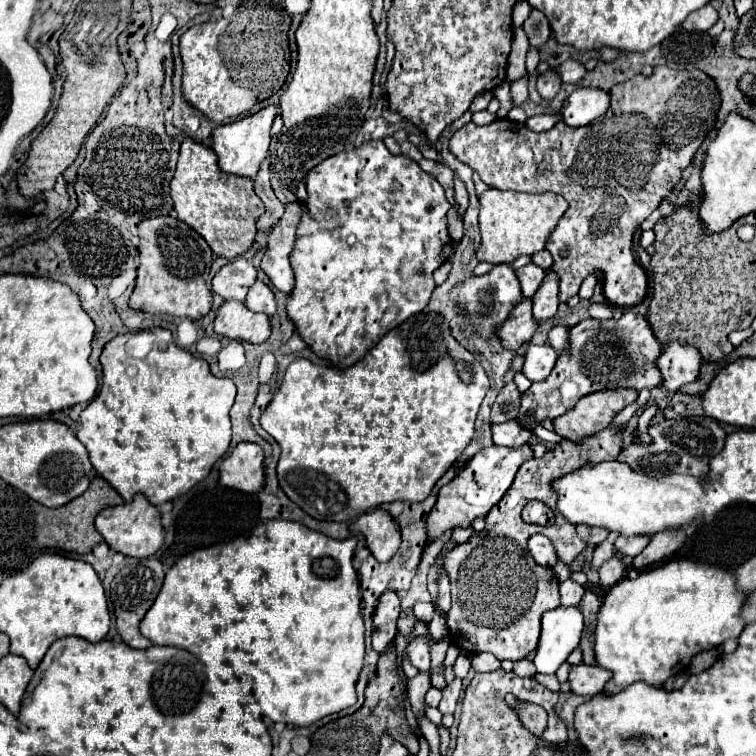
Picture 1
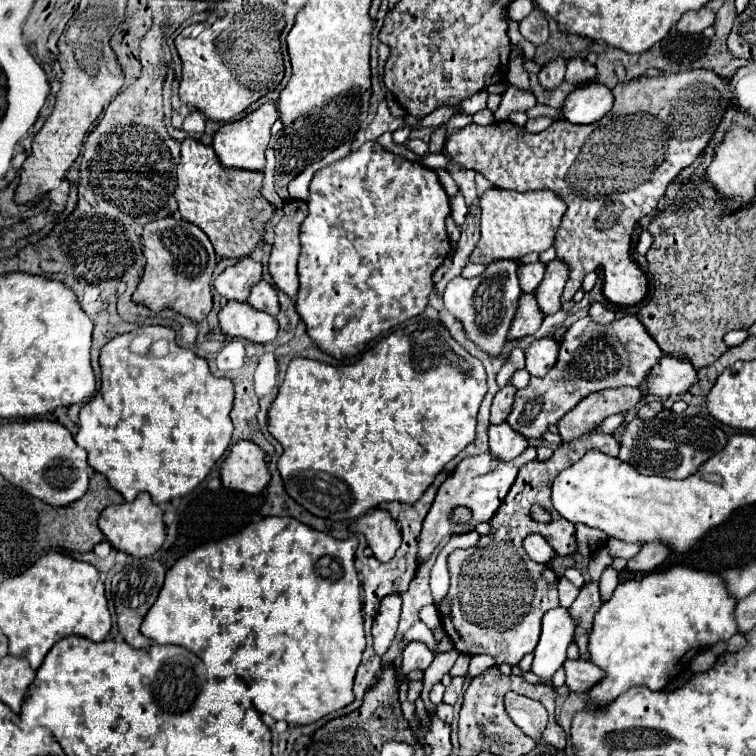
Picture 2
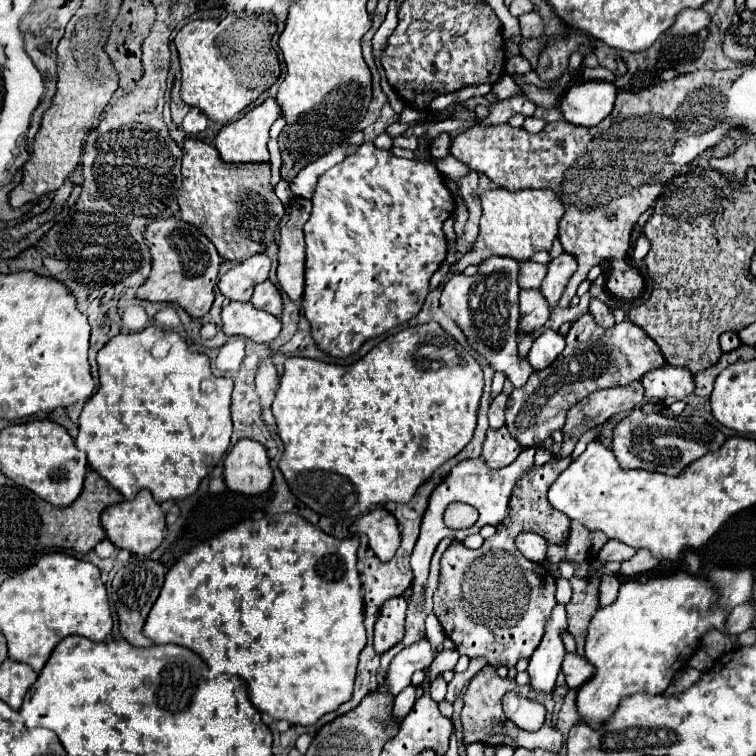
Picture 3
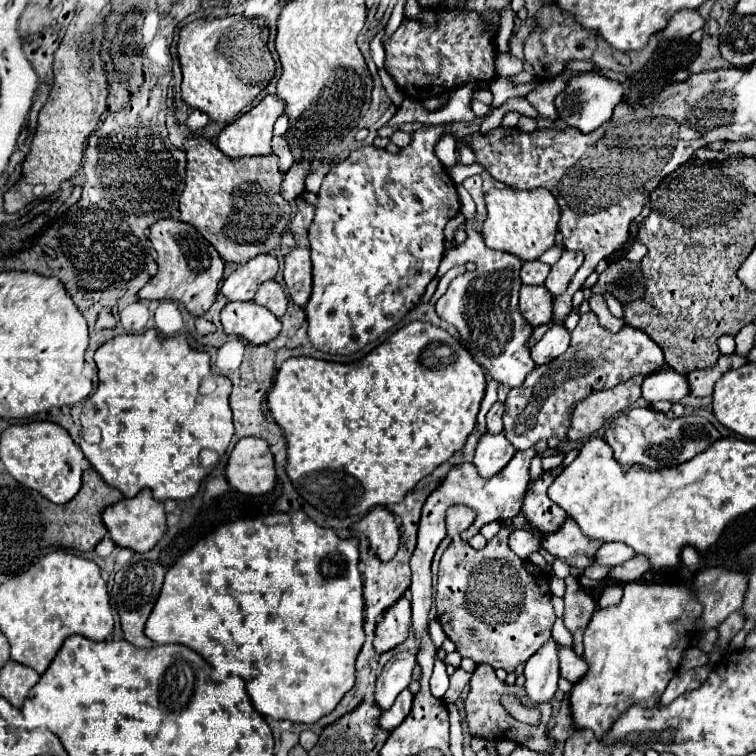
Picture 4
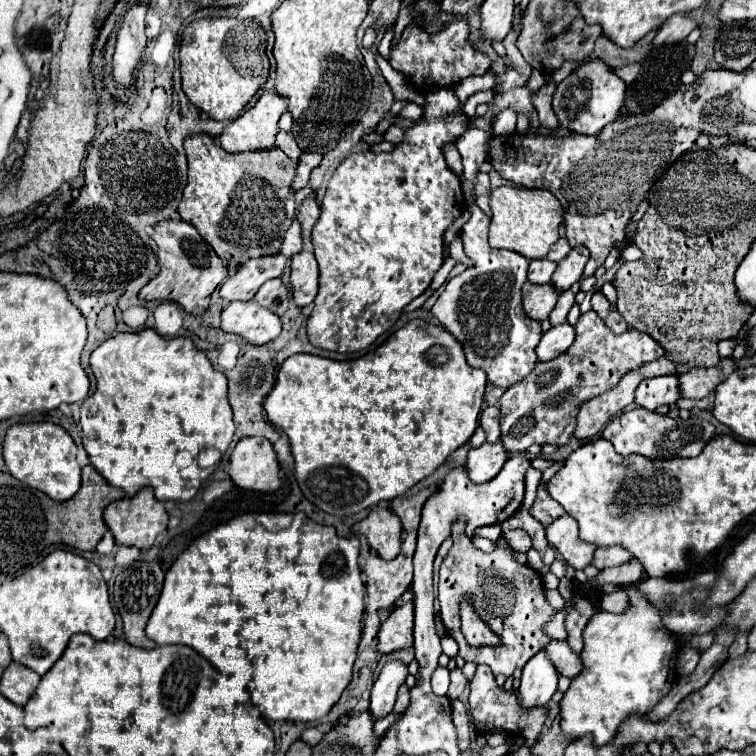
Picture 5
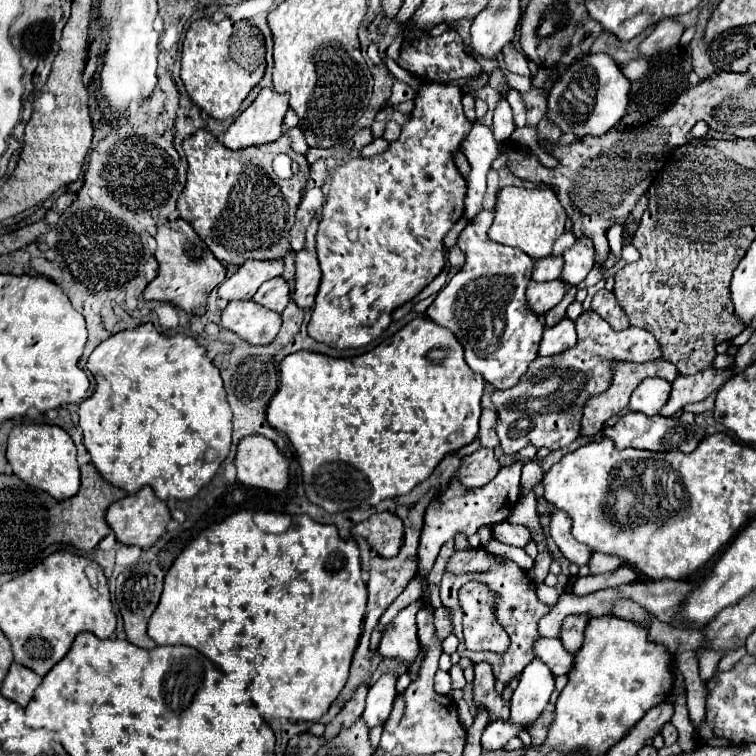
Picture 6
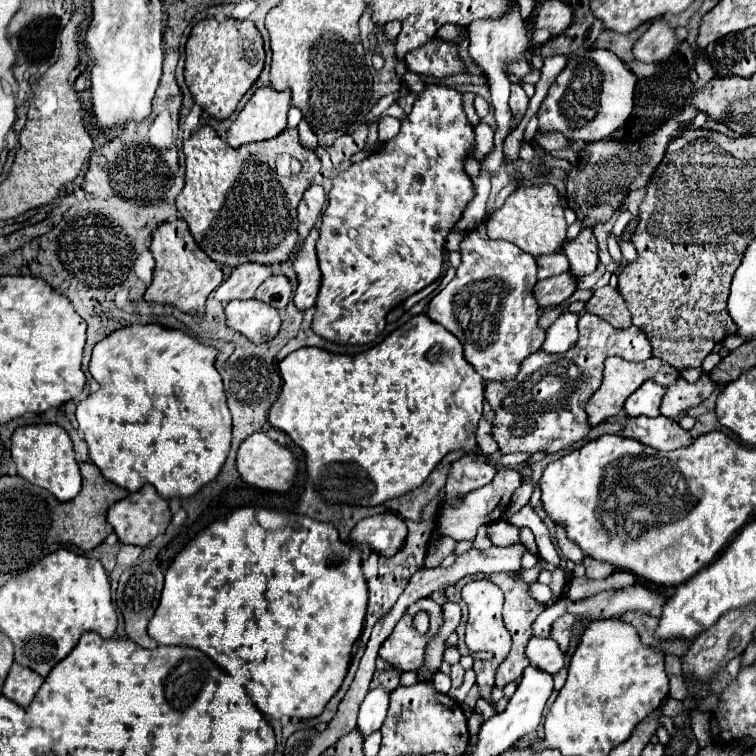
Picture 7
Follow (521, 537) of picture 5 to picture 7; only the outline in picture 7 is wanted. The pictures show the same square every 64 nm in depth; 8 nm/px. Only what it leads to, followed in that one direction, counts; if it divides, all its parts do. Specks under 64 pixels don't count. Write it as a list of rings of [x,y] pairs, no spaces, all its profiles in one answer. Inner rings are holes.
[[[500,520],[500,522],[488,524],[488,536],[494,546],[510,546],[520,542],[520,528]]]

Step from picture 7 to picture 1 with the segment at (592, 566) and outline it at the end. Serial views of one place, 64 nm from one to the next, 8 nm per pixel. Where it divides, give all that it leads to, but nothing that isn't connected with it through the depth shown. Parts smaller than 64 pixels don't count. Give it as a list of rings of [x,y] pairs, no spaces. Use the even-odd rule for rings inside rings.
[[[620,536],[616,540],[616,552],[618,554],[624,554],[624,556],[638,556],[650,542],[650,536],[632,536],[632,538],[626,538],[626,536]]]

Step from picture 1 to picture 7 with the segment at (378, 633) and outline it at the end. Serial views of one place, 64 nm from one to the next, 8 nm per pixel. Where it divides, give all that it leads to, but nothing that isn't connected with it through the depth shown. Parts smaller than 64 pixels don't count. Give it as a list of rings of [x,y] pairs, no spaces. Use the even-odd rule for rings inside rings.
[[[432,598],[414,602],[412,606],[406,608],[404,616],[400,618],[400,622],[392,630],[392,634],[380,646],[380,652],[378,652],[380,658],[384,662],[400,668],[402,672],[418,670],[424,664],[424,648],[426,648],[428,640],[438,632],[440,624],[442,624],[442,610]],[[420,610],[430,610],[430,616],[432,616],[432,628],[424,636],[418,634],[416,628],[412,626],[412,620],[414,620],[416,612],[420,612]]]

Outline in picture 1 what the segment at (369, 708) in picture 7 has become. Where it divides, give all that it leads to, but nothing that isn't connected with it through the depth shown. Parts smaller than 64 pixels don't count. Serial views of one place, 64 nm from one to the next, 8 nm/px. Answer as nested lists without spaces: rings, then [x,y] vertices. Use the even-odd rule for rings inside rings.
[[[430,632],[424,634],[424,636],[418,636],[410,642],[408,658],[418,670],[430,670],[430,646],[434,642],[438,642],[438,640],[434,640]]]

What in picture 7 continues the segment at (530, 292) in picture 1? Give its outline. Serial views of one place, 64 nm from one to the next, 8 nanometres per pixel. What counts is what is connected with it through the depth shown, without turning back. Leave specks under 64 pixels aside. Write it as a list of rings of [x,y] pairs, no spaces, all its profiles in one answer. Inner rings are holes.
[[[564,252],[540,256],[540,258],[536,258],[536,262],[538,262],[538,274],[536,274],[538,280],[546,280],[546,278],[568,272],[568,258]]]

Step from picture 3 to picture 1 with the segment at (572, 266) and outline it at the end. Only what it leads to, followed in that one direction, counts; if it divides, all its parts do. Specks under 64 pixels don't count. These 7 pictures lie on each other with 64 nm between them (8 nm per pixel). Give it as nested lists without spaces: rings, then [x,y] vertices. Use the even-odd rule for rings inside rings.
[[[548,270],[544,282],[540,284],[540,290],[532,298],[532,314],[538,322],[542,322],[554,318],[556,310],[558,310],[558,282],[556,282],[556,274]]]

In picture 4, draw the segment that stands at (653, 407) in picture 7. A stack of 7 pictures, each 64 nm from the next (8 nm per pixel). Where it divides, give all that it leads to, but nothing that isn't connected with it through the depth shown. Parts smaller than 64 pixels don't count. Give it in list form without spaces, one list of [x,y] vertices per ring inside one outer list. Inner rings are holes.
[[[662,368],[658,372],[652,372],[642,382],[642,398],[648,404],[654,404],[658,400],[678,402],[686,394],[690,394],[688,378],[672,368]]]

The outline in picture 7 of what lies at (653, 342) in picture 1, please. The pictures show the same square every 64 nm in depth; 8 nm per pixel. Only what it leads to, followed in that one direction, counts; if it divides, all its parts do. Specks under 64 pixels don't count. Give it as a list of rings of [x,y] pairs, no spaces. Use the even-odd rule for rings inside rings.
[[[582,312],[578,320],[580,338],[574,348],[564,354],[546,354],[538,350],[524,362],[520,376],[512,382],[488,382],[486,400],[494,408],[494,438],[502,454],[512,452],[560,452],[570,448],[574,442],[582,440],[588,432],[588,416],[584,404],[602,384],[602,368],[608,356],[620,356],[630,362],[644,362],[652,358],[652,344],[648,336],[630,326],[628,330],[616,330],[602,318],[590,312]],[[530,394],[532,402],[540,404],[540,410],[530,414]]]

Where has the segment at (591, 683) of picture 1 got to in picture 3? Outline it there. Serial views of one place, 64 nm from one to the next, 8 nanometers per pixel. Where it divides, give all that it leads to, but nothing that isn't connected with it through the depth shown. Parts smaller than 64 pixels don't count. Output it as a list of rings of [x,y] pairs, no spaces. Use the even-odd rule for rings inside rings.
[[[566,654],[562,662],[562,672],[566,674],[568,688],[578,690],[594,676],[594,666],[586,658],[580,658],[578,654]]]

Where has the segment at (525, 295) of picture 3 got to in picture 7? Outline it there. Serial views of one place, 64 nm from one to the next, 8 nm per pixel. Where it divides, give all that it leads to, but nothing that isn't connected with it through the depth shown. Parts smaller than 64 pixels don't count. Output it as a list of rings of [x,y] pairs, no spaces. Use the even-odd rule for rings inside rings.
[[[564,272],[552,280],[538,280],[532,288],[532,296],[536,298],[540,308],[552,308],[560,306],[562,302],[568,302],[568,298],[576,290],[576,280]]]

